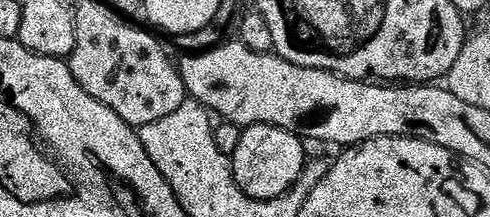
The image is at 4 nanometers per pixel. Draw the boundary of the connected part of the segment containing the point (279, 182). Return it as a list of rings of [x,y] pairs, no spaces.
[[[252,124],[244,128],[231,156],[231,173],[237,187],[252,199],[279,199],[286,195],[301,179],[305,171],[306,144],[301,136],[270,124]]]

